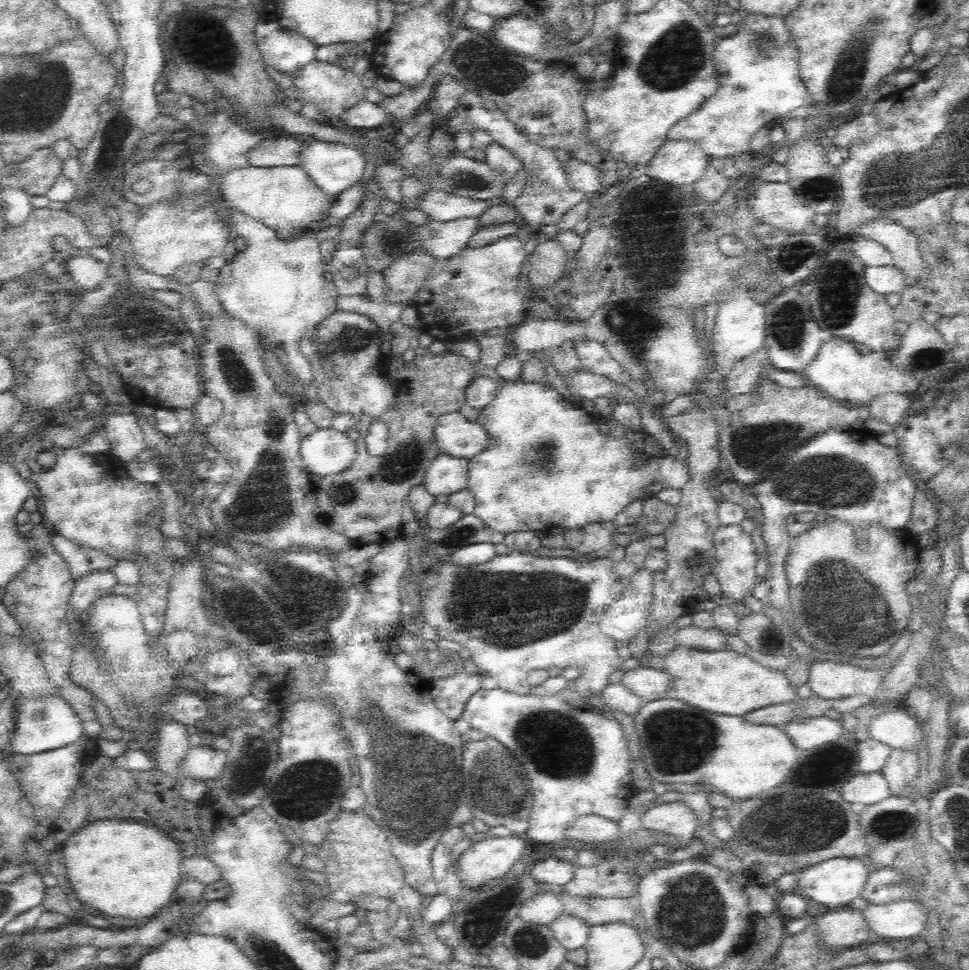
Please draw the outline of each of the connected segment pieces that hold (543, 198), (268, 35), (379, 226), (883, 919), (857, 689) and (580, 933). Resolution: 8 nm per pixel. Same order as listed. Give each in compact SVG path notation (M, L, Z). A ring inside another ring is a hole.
M464 92L464 96L460 98L460 102L458 102L458 106L448 122L446 122L448 132L460 132L460 130L486 132L488 136L492 136L494 144L508 148L508 152L512 152L520 160L522 170L526 170L528 178L526 178L522 194L514 200L514 208L520 214L520 218L524 218L530 226L546 226L546 224L558 226L558 220L566 212L570 212L576 204L586 200L584 192L580 192L580 190L576 192L576 188L570 188L568 178L566 178L566 170L564 170L562 162L556 158L558 154L554 148L528 140L526 134L516 130L516 126L506 118L506 114L500 108L486 110L484 100L476 92ZM448 122L452 122L452 124L448 124Z
M258 22L254 40L264 64L290 76L316 60L318 48L306 36L280 28L278 22Z
M392 214L386 222L374 222L366 232L364 236L360 238L362 242L362 252L364 252L364 260L370 264L370 270L376 270L376 272L384 272L386 268L390 268L390 264L394 260L400 260L404 258L406 254L410 252L426 252L438 260L446 260L454 254L458 254L460 250L466 248L466 244L470 242L470 238L478 232L480 228L480 220L478 218L460 218L460 220L448 220L448 222L428 222L424 226L416 226L416 224L410 224L406 222L400 214Z
M914 900L870 904L862 914L878 938L924 938L928 930L928 914Z
M814 660L810 668L808 686L812 688L812 694L824 700L836 700L836 698L876 698L880 690L880 682L884 676L880 676L874 670L866 670L852 664L842 664L834 660Z
M562 914L558 916L552 924L550 924L550 930L556 938L556 942L566 948L568 952L572 950L578 950L578 948L584 948L586 940L588 940L588 932L590 932L592 926L584 924L580 918L576 916L570 916L570 914Z

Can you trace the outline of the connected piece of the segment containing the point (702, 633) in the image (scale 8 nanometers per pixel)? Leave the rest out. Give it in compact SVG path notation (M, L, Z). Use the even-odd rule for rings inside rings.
M692 624L692 626L686 626L686 628L678 628L674 640L676 640L676 644L682 644L682 646L688 646L688 648L694 648L694 650L714 652L714 650L728 650L726 646L728 646L730 636L732 634L724 634L718 628L704 630L704 628L696 628Z

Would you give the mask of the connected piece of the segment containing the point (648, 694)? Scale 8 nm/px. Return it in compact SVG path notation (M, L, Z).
M646 666L624 672L620 682L626 688L630 688L632 694L640 696L644 702L668 698L668 692L672 688L672 678L666 672L656 668L646 668Z

